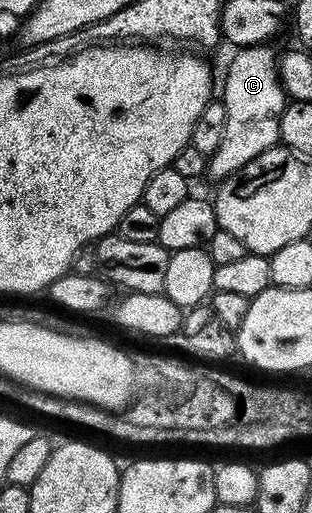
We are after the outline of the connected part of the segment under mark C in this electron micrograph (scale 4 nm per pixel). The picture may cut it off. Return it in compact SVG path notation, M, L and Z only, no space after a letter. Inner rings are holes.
M259 45L235 50L234 60L226 71L226 84L220 87L220 102L228 113L226 132L220 140L220 149L208 159L208 175L214 181L227 179L241 167L248 165L252 157L260 157L269 147L279 142L278 126L288 96L278 80L276 51L273 46Z

